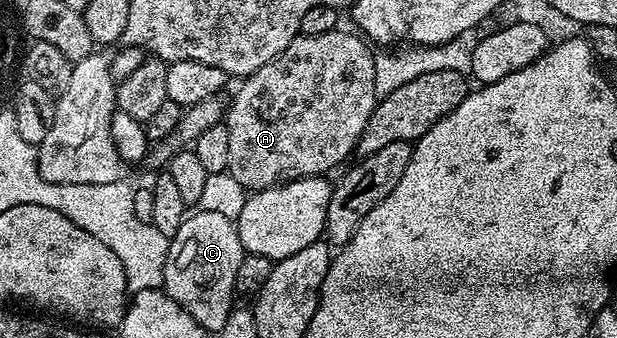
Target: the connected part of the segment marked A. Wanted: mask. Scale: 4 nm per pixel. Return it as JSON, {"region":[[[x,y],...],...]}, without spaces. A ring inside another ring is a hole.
{"region":[[[336,30],[333,32],[326,32],[325,34],[313,34],[312,36],[305,36],[305,35],[298,35],[295,37],[295,40],[293,42],[289,42],[289,46],[285,46],[285,50],[281,50],[281,54],[277,54],[277,58],[273,58],[269,61],[268,64],[265,66],[261,66],[260,68],[255,71],[252,76],[246,77],[242,81],[243,84],[240,86],[239,89],[235,92],[235,97],[232,98],[231,104],[229,100],[229,107],[226,109],[225,112],[225,123],[227,126],[227,129],[229,130],[229,162],[227,163],[227,172],[231,174],[233,178],[237,180],[241,184],[243,188],[246,189],[248,193],[254,193],[254,192],[261,192],[264,191],[267,188],[271,188],[275,185],[280,185],[284,181],[291,181],[296,180],[299,177],[307,177],[307,176],[323,176],[324,174],[327,174],[330,170],[330,168],[335,168],[338,166],[339,163],[342,162],[343,159],[346,158],[347,155],[350,154],[350,152],[354,153],[356,151],[359,139],[361,138],[361,134],[365,130],[365,126],[369,122],[369,118],[373,114],[373,110],[375,109],[375,105],[377,103],[377,97],[375,94],[375,57],[376,53],[374,51],[370,52],[367,47],[369,47],[368,41],[364,39],[362,35],[356,34],[354,31],[351,32],[343,32],[344,30]]]}

